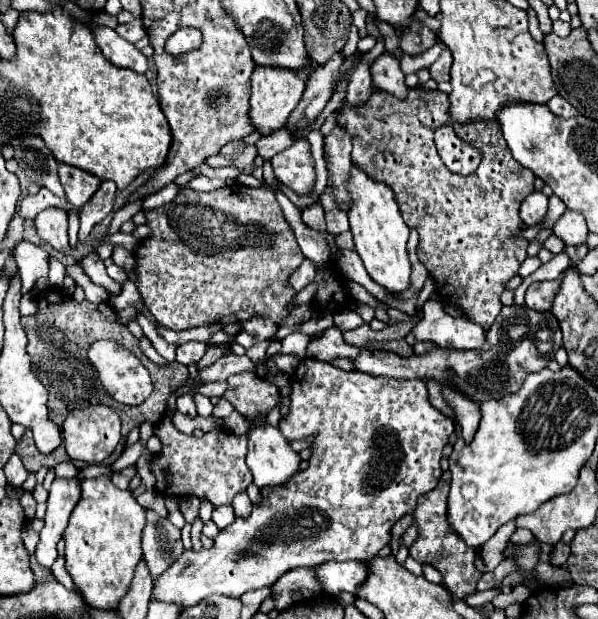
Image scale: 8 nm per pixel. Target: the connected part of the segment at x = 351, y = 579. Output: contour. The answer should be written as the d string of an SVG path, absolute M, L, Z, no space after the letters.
M359 561L349 563L321 563L315 567L317 579L327 595L339 595L343 591L355 593L357 585L361 585L367 577L367 567Z

